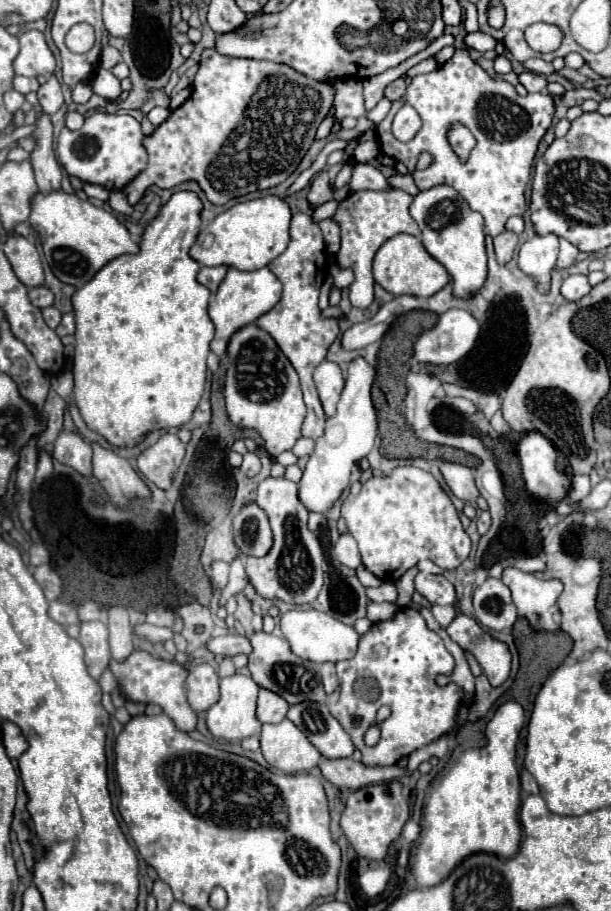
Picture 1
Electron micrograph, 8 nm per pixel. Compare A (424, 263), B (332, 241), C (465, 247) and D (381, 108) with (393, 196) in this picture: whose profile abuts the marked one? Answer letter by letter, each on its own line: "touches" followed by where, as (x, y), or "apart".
A: touches (380, 246)
B: touches (340, 235)
C: touches (414, 218)
D: apart

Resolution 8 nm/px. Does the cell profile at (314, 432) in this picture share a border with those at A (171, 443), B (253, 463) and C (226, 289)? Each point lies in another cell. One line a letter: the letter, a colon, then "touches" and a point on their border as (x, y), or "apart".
A: apart
B: apart
C: touches (279, 298)

